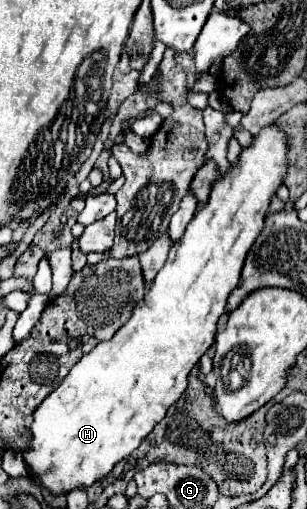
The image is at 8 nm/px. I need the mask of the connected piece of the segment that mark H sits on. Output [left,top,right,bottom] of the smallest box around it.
[24,125,288,493]

